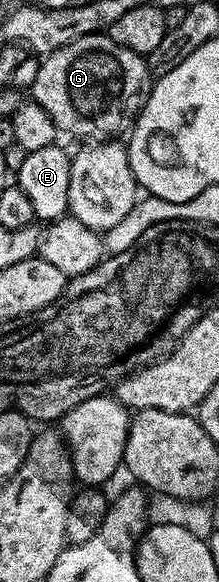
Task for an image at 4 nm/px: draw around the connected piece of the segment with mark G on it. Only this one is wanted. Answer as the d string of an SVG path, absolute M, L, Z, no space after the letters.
M107 32L91 33L58 47L41 60L38 79L34 79L30 96L35 104L44 108L46 115L50 115L61 134L69 133L72 137L84 137L80 139L95 143L119 138L119 133L127 134L131 130L153 84L154 74L141 54L130 51L130 47L114 43L114 39L110 39Z

